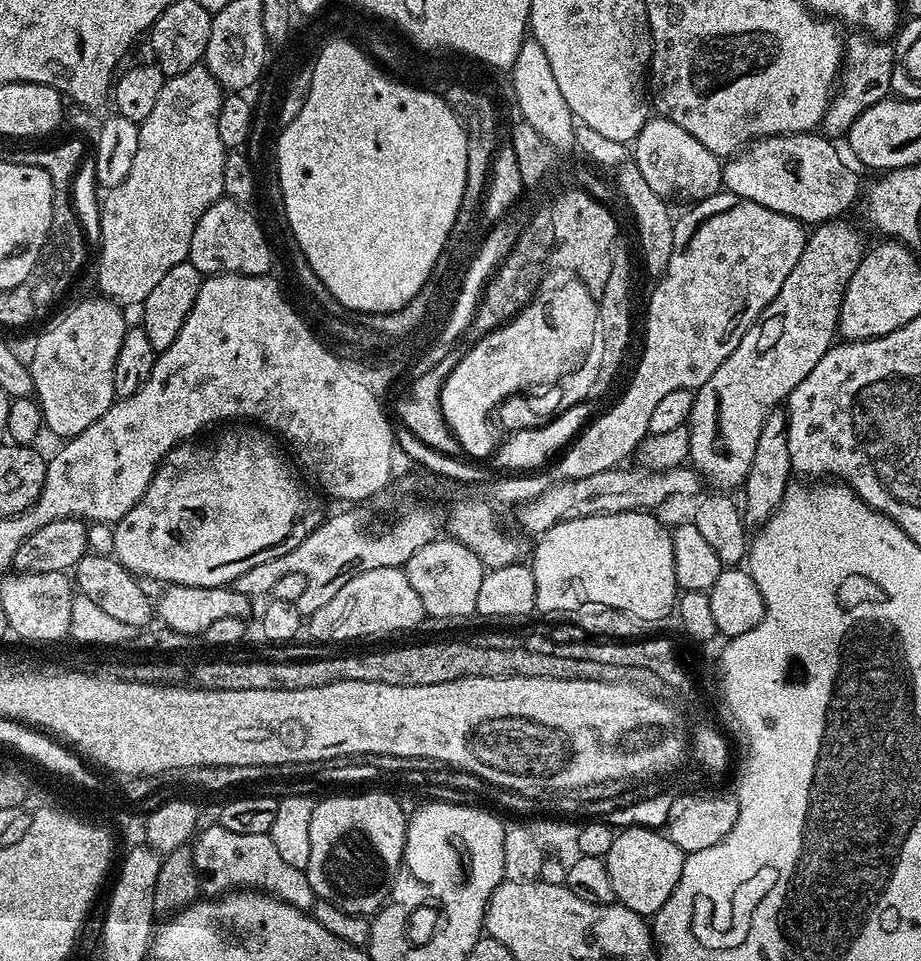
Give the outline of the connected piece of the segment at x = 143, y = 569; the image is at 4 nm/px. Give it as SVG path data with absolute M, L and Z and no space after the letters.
M232 426L229 428L232 428L229 432L224 432L221 436L214 437L212 444L185 442L178 445L161 462L160 467L156 469L156 473L152 476L152 481L146 490L146 494L142 494L140 501L123 518L116 521L114 525L116 533L112 536L113 549L111 548L111 551L114 553L116 559L120 561L120 565L127 568L133 576L158 580L164 586L177 584L178 586L198 586L199 588L222 588L231 585L242 574L246 574L246 570L253 569L254 566L258 566L261 562L280 558L284 554L289 553L290 550L294 550L294 546L298 546L307 535L311 534L326 519L326 511L324 512L323 506L320 505L321 497L315 491L312 493L296 477L294 469L288 468L287 462L279 456L279 446L281 447L281 445L271 431L265 430L260 426Z

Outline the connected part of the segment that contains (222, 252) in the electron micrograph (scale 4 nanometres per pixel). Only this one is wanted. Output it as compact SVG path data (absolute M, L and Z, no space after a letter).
M221 198L213 202L198 218L198 226L194 226L194 238L190 238L190 250L187 263L193 264L205 277L221 276L222 274L242 274L243 276L266 276L272 268L272 248L268 245L268 236L264 233L262 225L256 221L256 216L251 212L251 207Z

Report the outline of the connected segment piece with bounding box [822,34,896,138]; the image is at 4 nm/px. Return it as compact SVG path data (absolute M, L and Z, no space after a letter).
M856 34L846 44L846 53L840 66L838 87L824 115L823 131L829 137L843 137L854 126L858 114L870 110L878 102L889 99L894 78L896 49L887 39L873 38L867 34Z

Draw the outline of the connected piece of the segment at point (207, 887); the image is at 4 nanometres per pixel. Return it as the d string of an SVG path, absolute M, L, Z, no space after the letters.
M218 822L195 837L192 857L200 876L200 891L205 897L219 898L237 890L255 890L285 900L301 910L311 909L317 897L308 881L308 873L298 866L290 866L278 855L269 834L234 834Z

